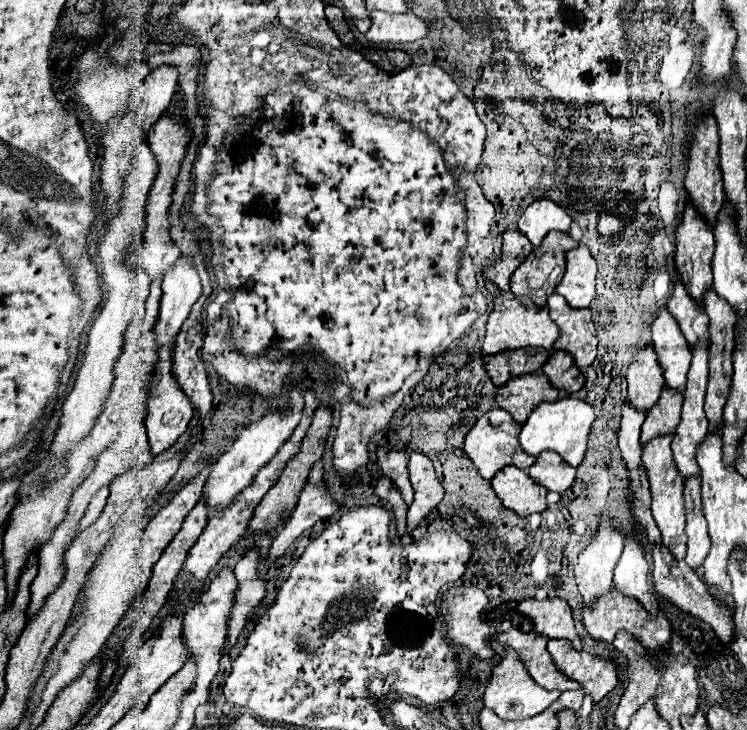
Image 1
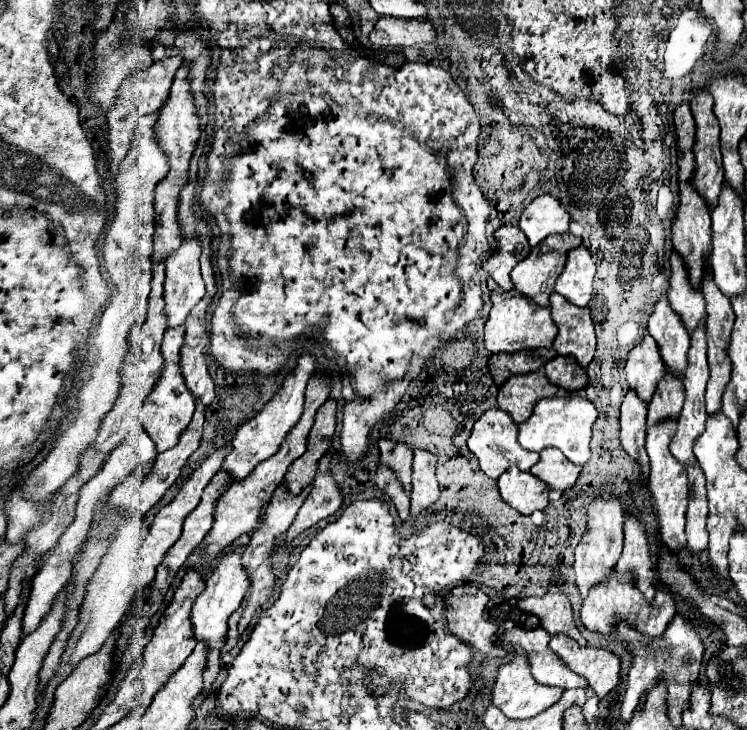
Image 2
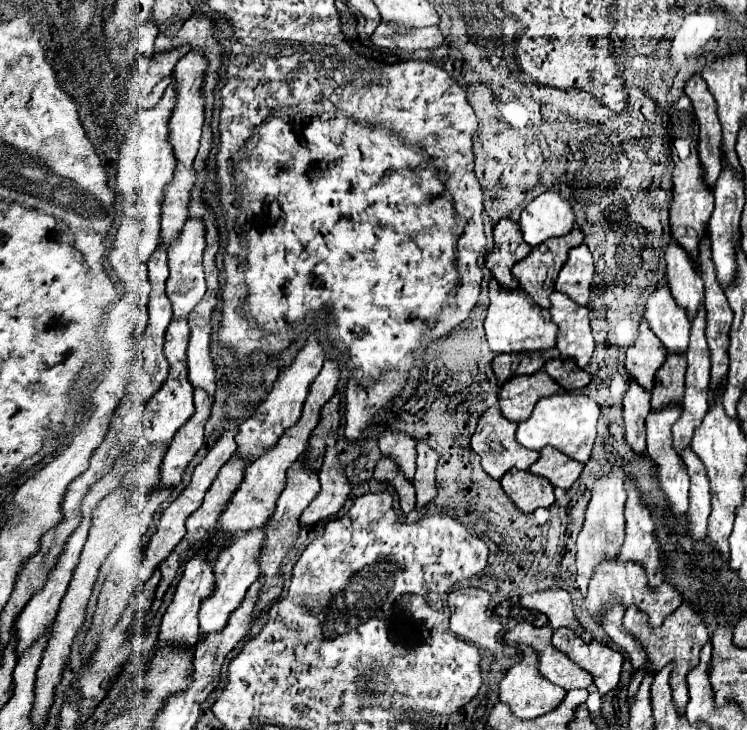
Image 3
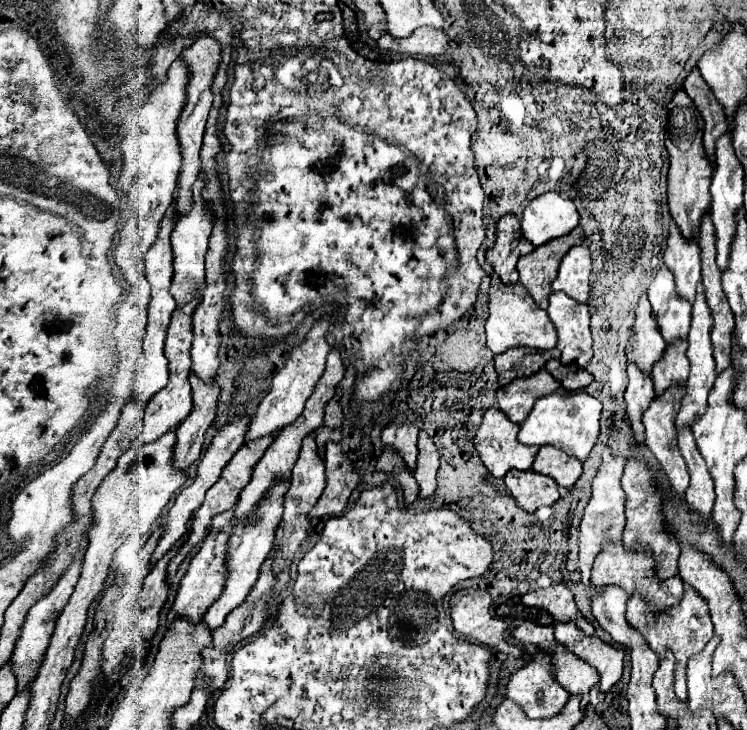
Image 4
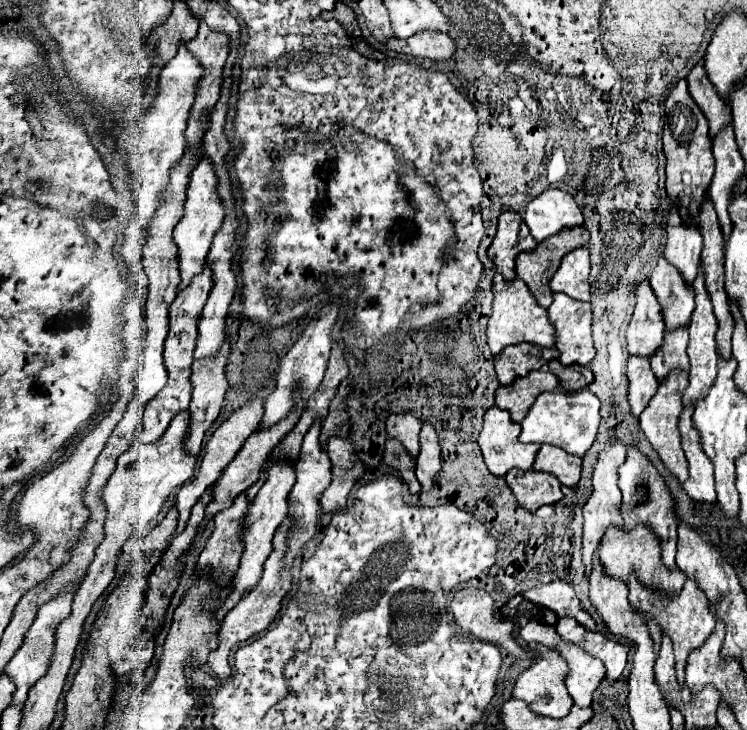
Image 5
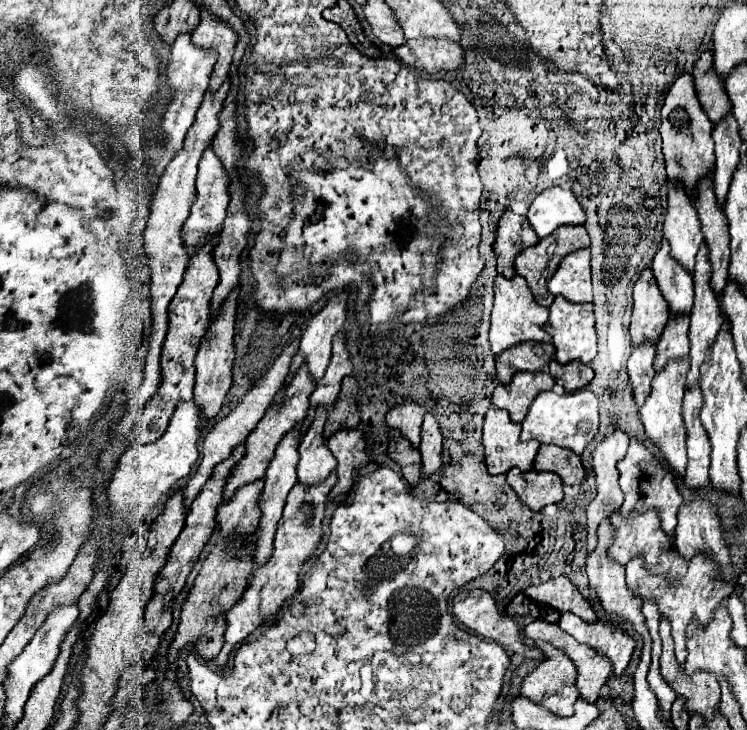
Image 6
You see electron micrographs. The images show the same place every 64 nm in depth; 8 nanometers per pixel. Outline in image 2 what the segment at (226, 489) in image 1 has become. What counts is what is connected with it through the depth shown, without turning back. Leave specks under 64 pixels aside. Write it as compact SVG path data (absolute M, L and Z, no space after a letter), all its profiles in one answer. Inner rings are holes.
M304 354L298 360L298 366L292 374L286 376L282 390L264 406L264 410L248 420L246 424L242 424L232 440L232 450L230 454L224 458L222 470L226 470L232 476L232 484L244 480L246 476L250 476L250 472L256 468L256 464L268 460L270 456L276 454L276 450L280 448L280 444L284 442L286 434L298 424L300 416L302 416L302 406L304 406L304 390L306 390L306 382L308 378L314 374L316 370L316 360L308 354Z

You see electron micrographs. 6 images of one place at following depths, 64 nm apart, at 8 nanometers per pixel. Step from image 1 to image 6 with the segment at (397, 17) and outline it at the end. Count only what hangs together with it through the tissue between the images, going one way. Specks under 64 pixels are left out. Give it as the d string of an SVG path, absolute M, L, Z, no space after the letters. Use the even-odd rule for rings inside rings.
M416 38L406 40L402 46L394 48L396 56L406 64L416 66L424 72L440 72L440 70L458 70L464 66L464 50L454 40L440 38Z

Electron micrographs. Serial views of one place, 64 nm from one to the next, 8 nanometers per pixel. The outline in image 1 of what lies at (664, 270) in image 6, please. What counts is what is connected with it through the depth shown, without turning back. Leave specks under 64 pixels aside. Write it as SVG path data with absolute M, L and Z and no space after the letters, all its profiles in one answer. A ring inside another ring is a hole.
M662 308L658 318L652 322L652 342L654 352L658 354L658 364L664 370L666 386L682 394L686 388L686 374L690 368L692 352L676 320L668 314L666 308Z

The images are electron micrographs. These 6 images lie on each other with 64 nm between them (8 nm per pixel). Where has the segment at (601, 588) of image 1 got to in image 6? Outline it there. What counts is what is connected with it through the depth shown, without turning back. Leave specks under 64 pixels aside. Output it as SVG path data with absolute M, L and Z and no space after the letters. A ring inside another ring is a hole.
M614 430L610 436L606 436L604 442L600 442L596 446L596 450L592 452L592 470L596 474L596 498L588 504L586 508L586 516L588 516L588 536L586 536L586 546L588 546L588 554L592 552L592 548L596 546L596 530L598 530L598 524L608 520L620 506L622 506L622 500L624 500L624 494L618 486L618 470L616 470L616 464L626 456L626 450L628 450L628 436L626 432L622 430Z

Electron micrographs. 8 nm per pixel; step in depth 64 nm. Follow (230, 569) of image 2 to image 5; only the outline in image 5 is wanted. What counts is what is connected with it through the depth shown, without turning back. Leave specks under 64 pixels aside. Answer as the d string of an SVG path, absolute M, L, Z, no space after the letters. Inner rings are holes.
M272 464L272 468L268 468L268 480L264 482L264 486L260 488L260 492L256 494L256 498L252 500L250 508L248 508L248 516L244 520L244 526L242 526L242 544L244 544L244 550L242 550L242 560L238 564L238 570L232 578L232 592L228 592L228 596L224 598L224 604L220 604L220 608L216 608L216 620L222 622L222 618L238 604L240 596L246 596L248 590L252 590L252 586L258 584L260 576L262 576L262 566L264 566L264 560L268 558L268 554L272 552L272 538L274 538L274 532L276 528L284 522L284 518L288 516L288 504L286 504L286 496L290 492L290 488L294 486L294 480L296 480L296 474L294 474L294 468L288 466L288 464Z

